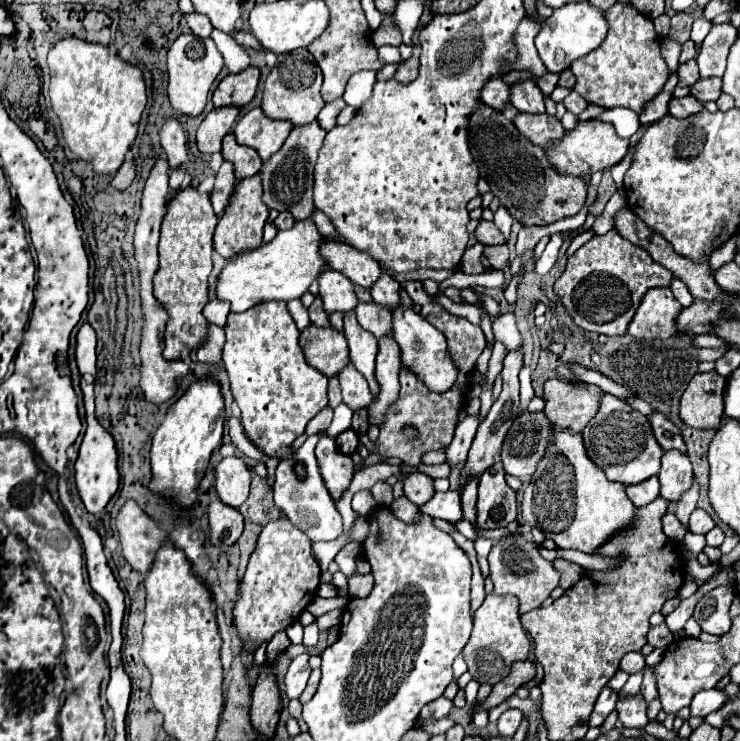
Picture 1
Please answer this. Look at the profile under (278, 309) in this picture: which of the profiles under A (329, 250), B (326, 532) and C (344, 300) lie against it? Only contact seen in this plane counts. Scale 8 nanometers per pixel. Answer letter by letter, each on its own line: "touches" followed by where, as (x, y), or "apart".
A: apart
B: touches (288, 457)
C: apart

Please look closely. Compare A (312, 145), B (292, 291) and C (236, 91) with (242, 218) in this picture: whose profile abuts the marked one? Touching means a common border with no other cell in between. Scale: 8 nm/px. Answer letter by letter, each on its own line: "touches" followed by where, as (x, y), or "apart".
A: touches (262, 191)
B: touches (244, 250)
C: apart

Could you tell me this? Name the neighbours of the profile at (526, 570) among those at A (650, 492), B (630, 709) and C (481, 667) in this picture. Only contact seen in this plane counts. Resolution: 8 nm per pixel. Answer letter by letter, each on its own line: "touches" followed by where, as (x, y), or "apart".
A: apart
B: apart
C: touches (513, 595)

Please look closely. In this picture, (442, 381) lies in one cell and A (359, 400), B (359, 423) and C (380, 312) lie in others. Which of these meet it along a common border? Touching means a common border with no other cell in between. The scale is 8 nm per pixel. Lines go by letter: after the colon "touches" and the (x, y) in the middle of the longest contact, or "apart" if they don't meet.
A: apart
B: apart
C: touches (391, 321)

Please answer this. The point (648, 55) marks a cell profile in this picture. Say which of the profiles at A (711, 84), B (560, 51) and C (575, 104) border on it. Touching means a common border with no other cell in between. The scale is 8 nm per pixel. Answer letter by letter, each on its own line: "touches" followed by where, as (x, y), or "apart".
A: apart
B: touches (599, 44)
C: touches (580, 95)

